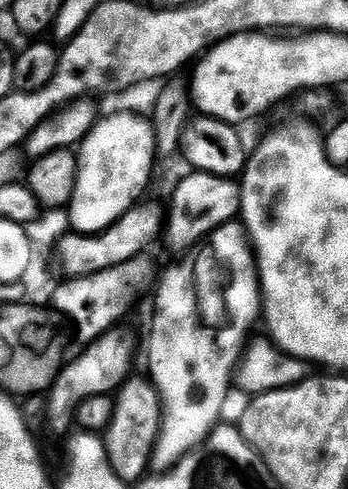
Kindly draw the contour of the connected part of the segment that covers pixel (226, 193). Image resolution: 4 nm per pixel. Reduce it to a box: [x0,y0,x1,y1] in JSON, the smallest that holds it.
[164,171,242,250]

